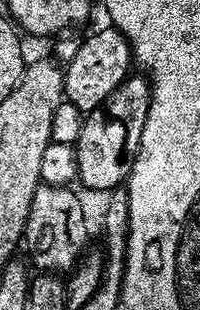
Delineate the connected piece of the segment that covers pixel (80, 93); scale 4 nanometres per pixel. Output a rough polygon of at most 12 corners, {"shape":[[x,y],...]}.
{"shape":[[119,29],[85,38],[65,62],[65,100],[99,109],[132,69]]}

